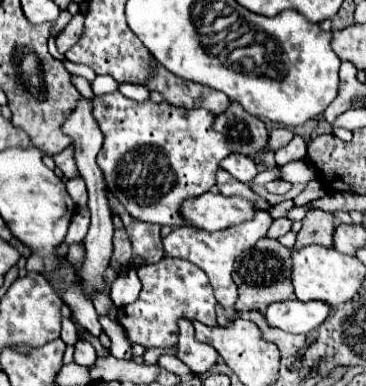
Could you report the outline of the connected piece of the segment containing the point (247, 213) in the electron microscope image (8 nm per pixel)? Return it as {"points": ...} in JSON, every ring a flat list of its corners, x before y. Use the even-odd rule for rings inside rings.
{"points":[[207,192,183,204,183,216,187,218,187,222,195,224,195,228,203,228,209,232,247,222,253,218,255,210,255,204,247,202,245,198,223,196,213,192]]}

